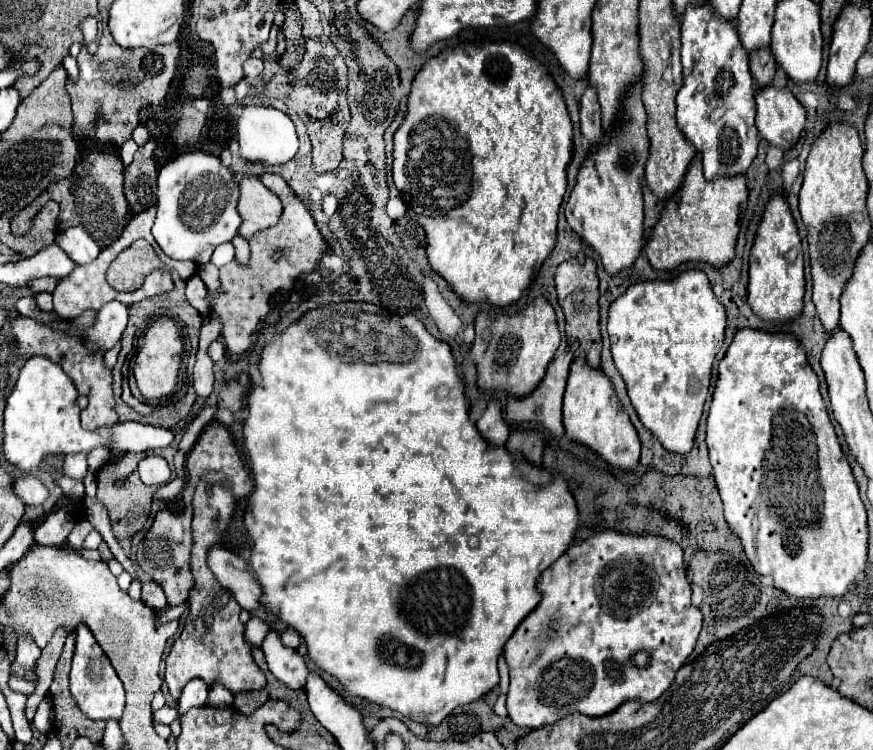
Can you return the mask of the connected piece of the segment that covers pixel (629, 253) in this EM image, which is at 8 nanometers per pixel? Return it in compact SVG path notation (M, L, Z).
M638 80L624 102L618 130L610 136L610 140L604 140L604 150L600 150L596 158L584 160L564 210L572 232L600 256L604 270L610 276L632 268L644 246L644 198L640 180L644 176L648 146L646 112L640 102Z

